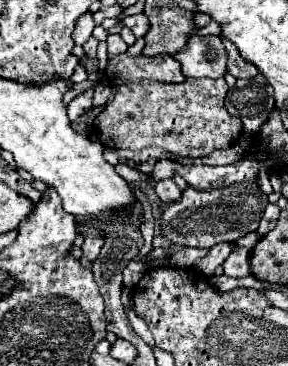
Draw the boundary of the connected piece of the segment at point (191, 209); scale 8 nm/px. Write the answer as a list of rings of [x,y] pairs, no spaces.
[[[234,184],[232,188],[200,192],[196,188],[186,188],[182,200],[176,204],[164,204],[162,212],[162,234],[180,246],[212,248],[218,242],[236,242],[240,236],[254,232],[264,216],[268,200],[260,192],[258,184]]]

